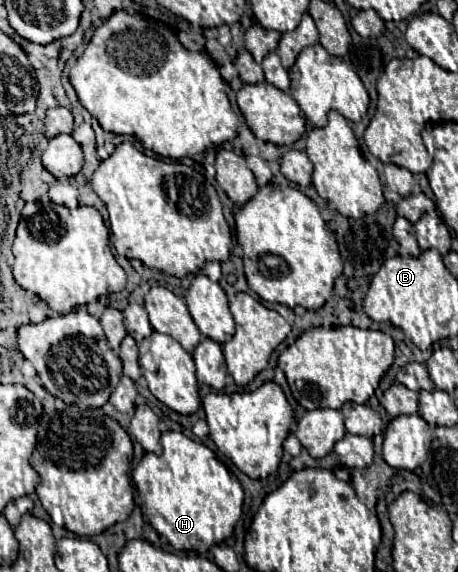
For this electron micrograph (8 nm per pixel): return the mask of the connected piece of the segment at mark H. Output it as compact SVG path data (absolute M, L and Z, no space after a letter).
M177 431L163 433L161 445L163 455L145 453L133 471L139 507L151 527L177 551L205 555L213 545L223 543L233 535L233 527L241 517L244 491L235 475L231 475L205 445L195 443Z

